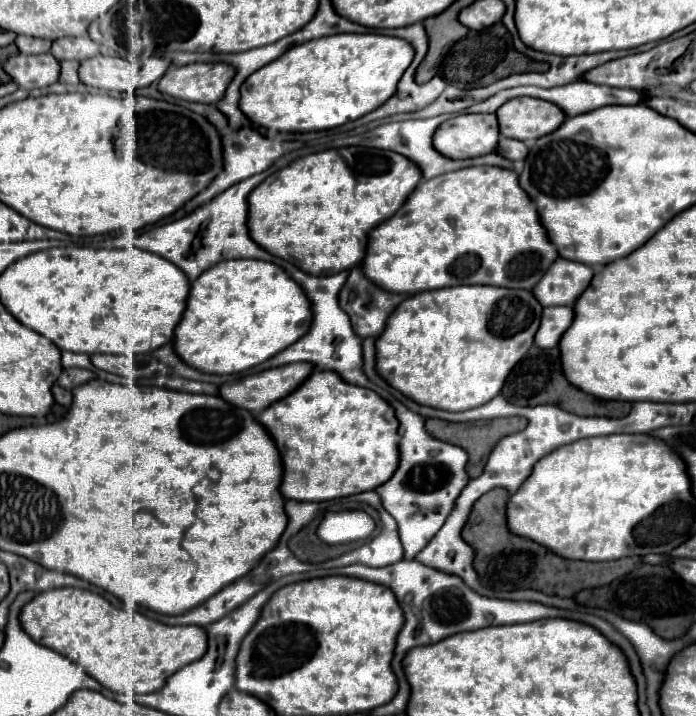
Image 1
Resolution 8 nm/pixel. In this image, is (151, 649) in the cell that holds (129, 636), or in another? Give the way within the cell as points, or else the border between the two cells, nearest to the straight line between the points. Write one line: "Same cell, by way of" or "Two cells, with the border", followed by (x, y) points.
Same cell, by way of (136, 630)

